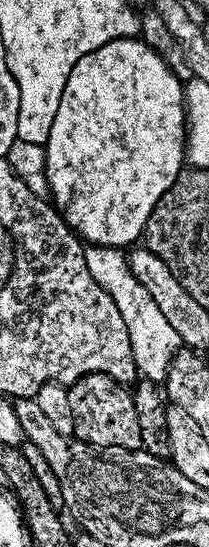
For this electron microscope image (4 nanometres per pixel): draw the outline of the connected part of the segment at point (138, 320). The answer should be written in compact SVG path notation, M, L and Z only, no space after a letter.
M91 245L84 250L83 256L89 273L102 285L105 293L113 297L121 313L121 321L125 321L125 329L129 335L138 374L142 378L151 379L155 384L162 384L167 378L171 358L181 346L176 330L163 319L153 299L138 283L137 277L128 267L128 258L120 248Z

